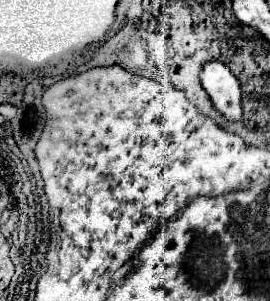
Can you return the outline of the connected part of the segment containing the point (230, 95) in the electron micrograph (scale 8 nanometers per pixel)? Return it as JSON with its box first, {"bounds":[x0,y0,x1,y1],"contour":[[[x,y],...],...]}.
{"bounds":[201,61,241,121],"contour":[[[207,61],[201,71],[201,83],[213,105],[231,121],[241,119],[241,87],[237,77],[221,61]]]}

